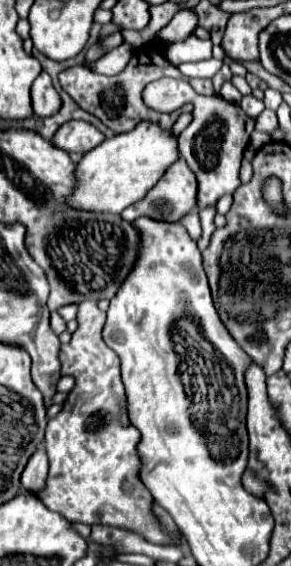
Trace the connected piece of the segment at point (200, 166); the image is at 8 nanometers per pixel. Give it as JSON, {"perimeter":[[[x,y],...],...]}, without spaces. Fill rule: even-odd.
{"perimeter":[[[213,93],[209,97],[197,95],[193,111],[193,125],[189,125],[178,137],[178,149],[185,161],[191,161],[191,171],[199,181],[197,205],[199,209],[207,205],[215,205],[219,197],[233,193],[239,181],[239,169],[243,161],[243,151],[249,143],[249,137],[255,129],[255,119],[249,117],[239,105],[225,101],[221,95]]]}

